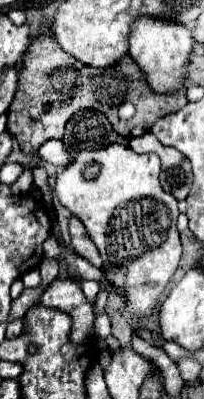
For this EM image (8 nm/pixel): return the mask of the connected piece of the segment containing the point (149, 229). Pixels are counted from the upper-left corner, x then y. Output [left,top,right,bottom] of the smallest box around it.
[54,144,182,322]

